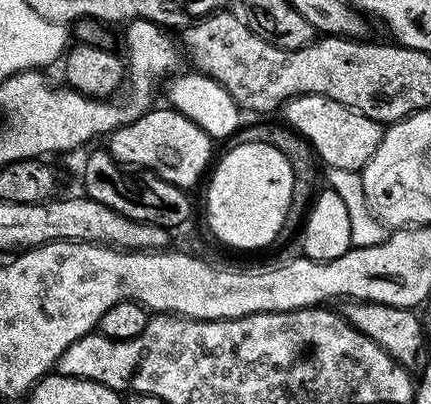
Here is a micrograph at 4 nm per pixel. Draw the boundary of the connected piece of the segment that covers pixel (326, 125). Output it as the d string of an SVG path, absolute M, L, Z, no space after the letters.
M321 95L292 97L282 106L282 113L282 120L310 143L316 158L333 169L361 171L373 159L373 151L377 151L383 138L384 126L380 122Z

